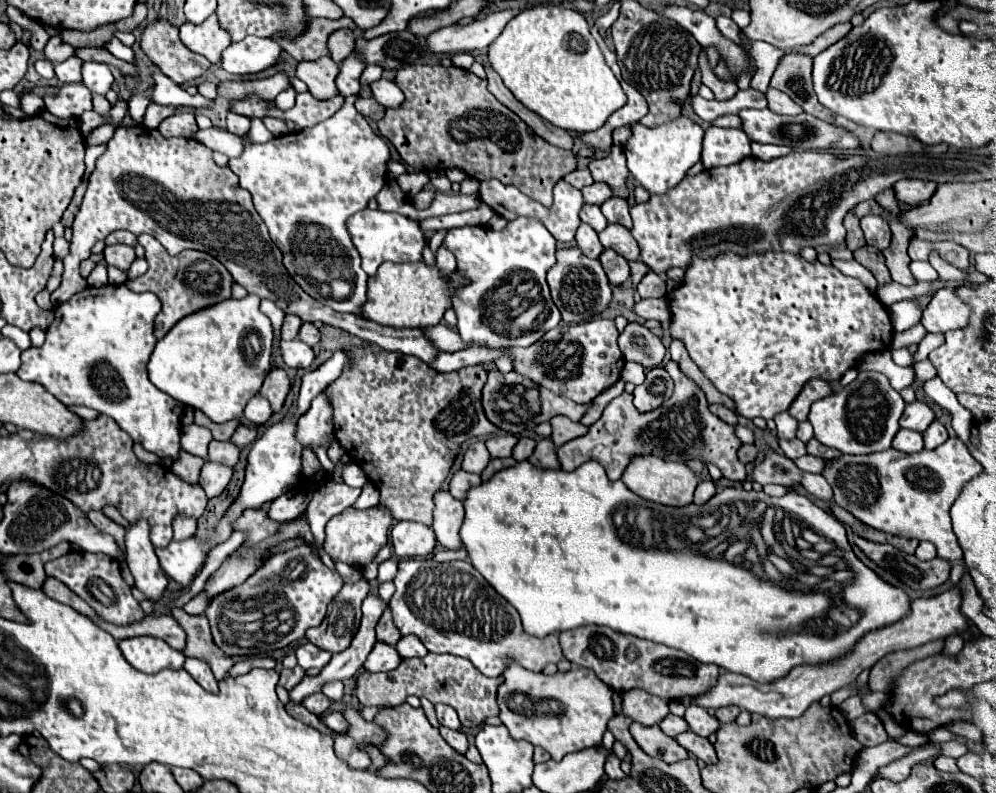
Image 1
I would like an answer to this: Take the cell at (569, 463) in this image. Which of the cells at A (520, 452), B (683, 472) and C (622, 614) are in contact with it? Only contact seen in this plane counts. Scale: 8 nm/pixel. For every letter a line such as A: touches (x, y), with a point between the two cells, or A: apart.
A: apart
B: touches (655, 456)
C: touches (590, 460)

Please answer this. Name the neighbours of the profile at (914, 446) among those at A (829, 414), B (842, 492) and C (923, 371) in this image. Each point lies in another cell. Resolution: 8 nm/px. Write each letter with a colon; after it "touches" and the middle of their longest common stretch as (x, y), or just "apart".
A: touches (893, 437)
B: touches (907, 452)
C: apart

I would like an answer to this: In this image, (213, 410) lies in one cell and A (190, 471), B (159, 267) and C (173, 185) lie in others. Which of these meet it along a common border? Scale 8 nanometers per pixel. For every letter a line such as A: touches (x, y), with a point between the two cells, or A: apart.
A: apart
B: touches (190, 314)
C: touches (255, 294)

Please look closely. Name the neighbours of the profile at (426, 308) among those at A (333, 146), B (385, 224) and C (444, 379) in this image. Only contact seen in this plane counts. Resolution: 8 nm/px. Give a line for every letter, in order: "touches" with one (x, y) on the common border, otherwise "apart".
A: touches (364, 296)
B: touches (394, 262)
C: apart

